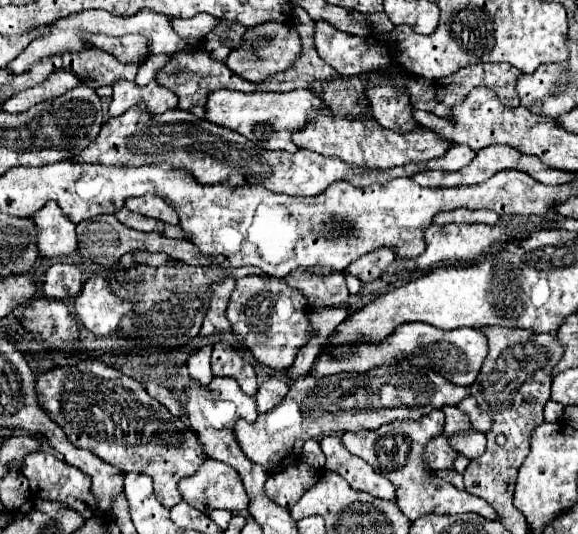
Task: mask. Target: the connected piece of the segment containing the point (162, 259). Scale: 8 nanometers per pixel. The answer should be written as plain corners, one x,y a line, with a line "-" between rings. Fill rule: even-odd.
137,251
135,254
135,260
139,264
144,264
152,267
158,267
165,265
170,261
170,257
165,253
151,253
148,251

